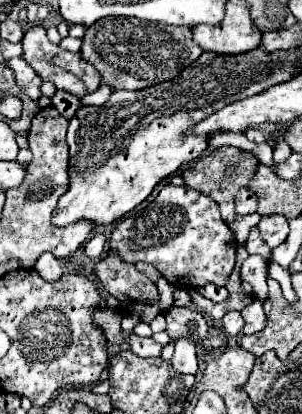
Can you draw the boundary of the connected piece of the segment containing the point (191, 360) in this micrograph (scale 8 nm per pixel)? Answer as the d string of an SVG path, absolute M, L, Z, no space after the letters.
M178 339L176 341L176 351L172 357L172 367L180 373L196 373L196 349L194 343L188 339Z

